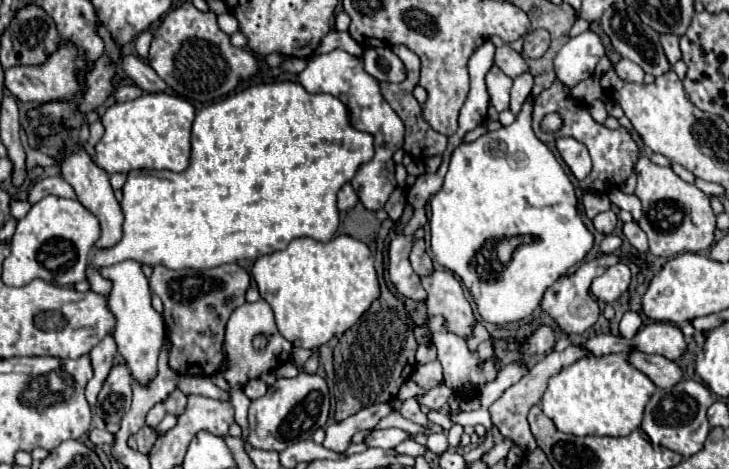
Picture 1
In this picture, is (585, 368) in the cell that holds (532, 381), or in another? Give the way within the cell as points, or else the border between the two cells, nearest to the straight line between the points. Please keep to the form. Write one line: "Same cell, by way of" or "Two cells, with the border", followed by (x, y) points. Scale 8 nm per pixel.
Two cells, with the border (539, 404), (542, 400), (542, 395), (546, 392), (550, 377), (557, 375), (562, 369), (569, 367), (572, 363), (589, 356)

